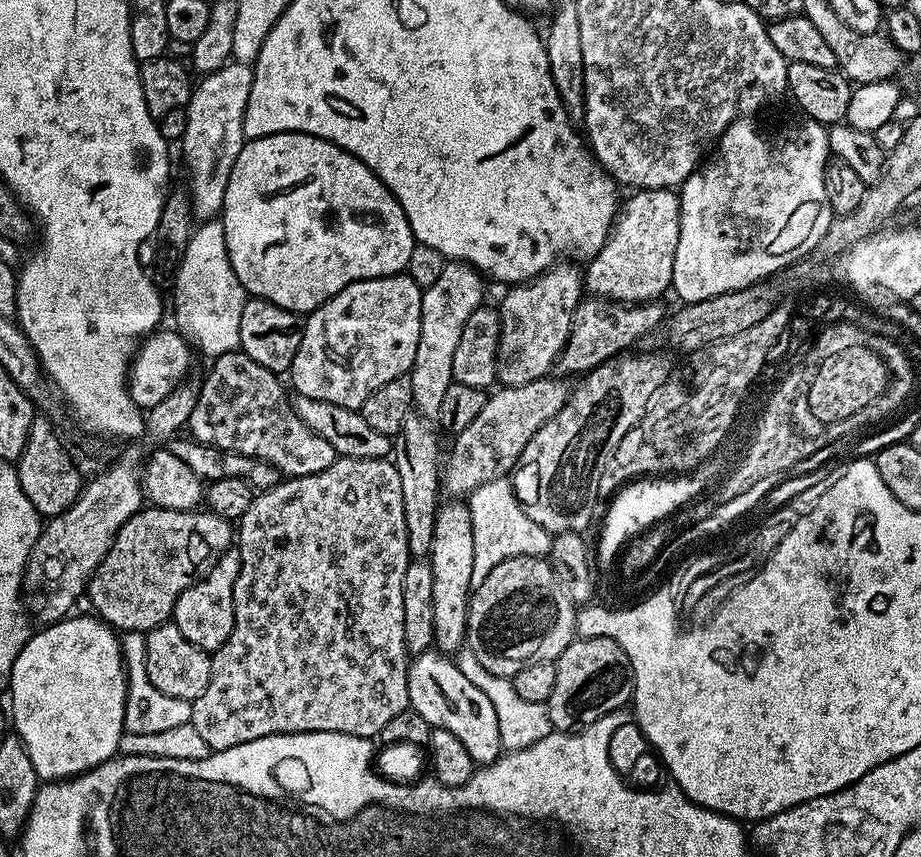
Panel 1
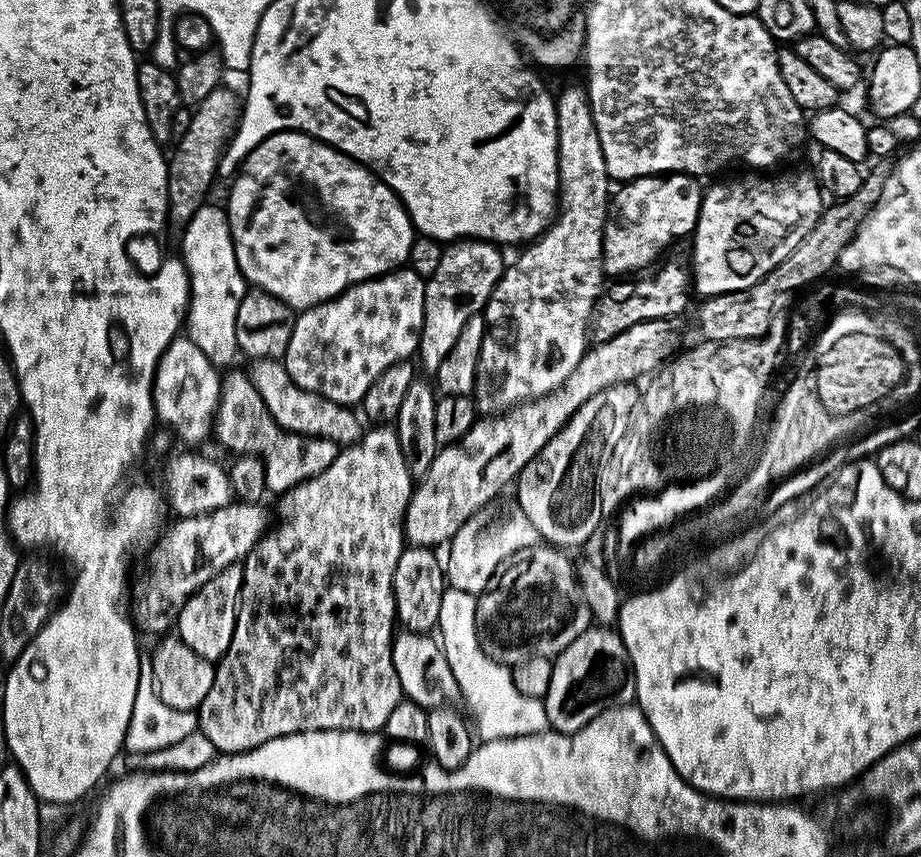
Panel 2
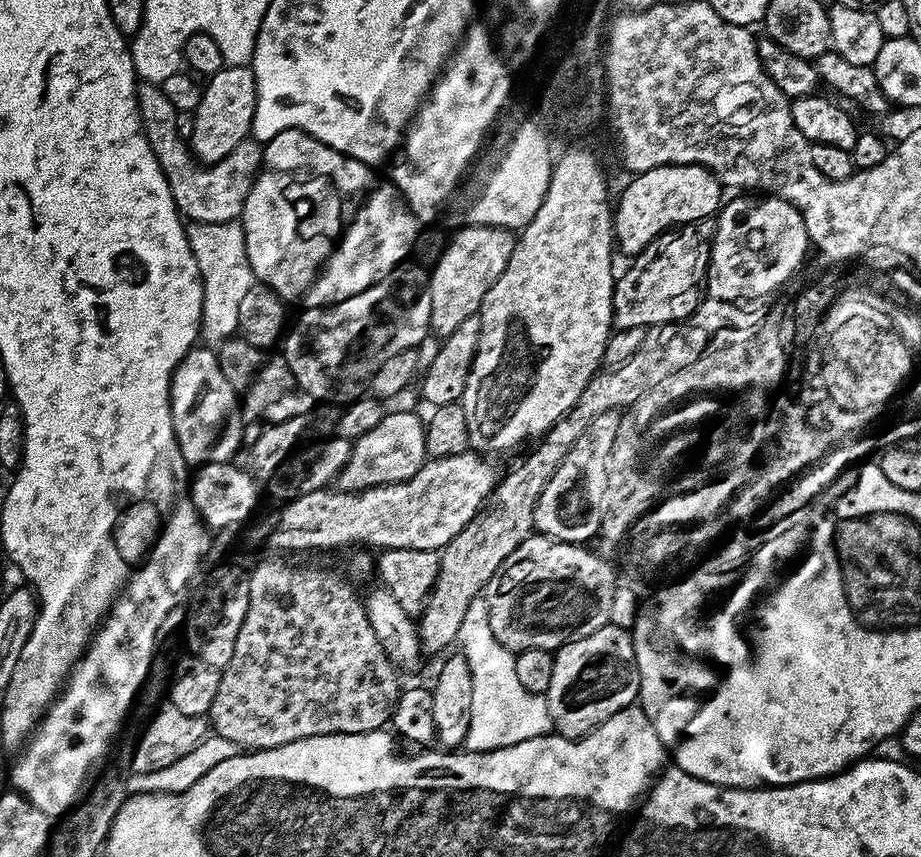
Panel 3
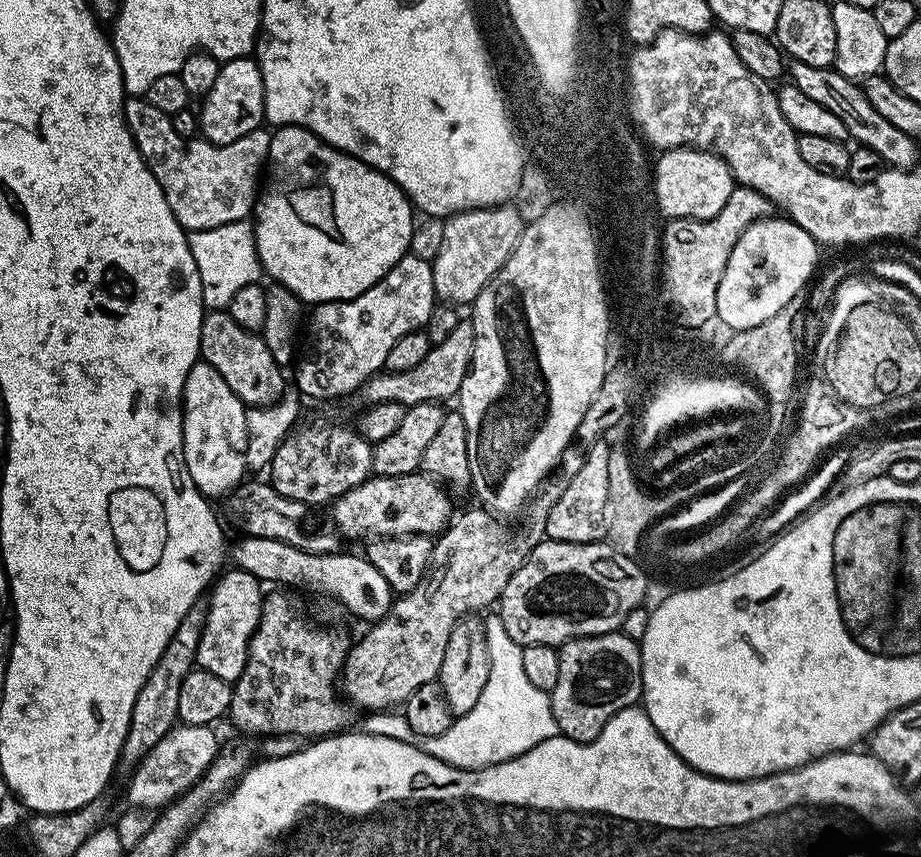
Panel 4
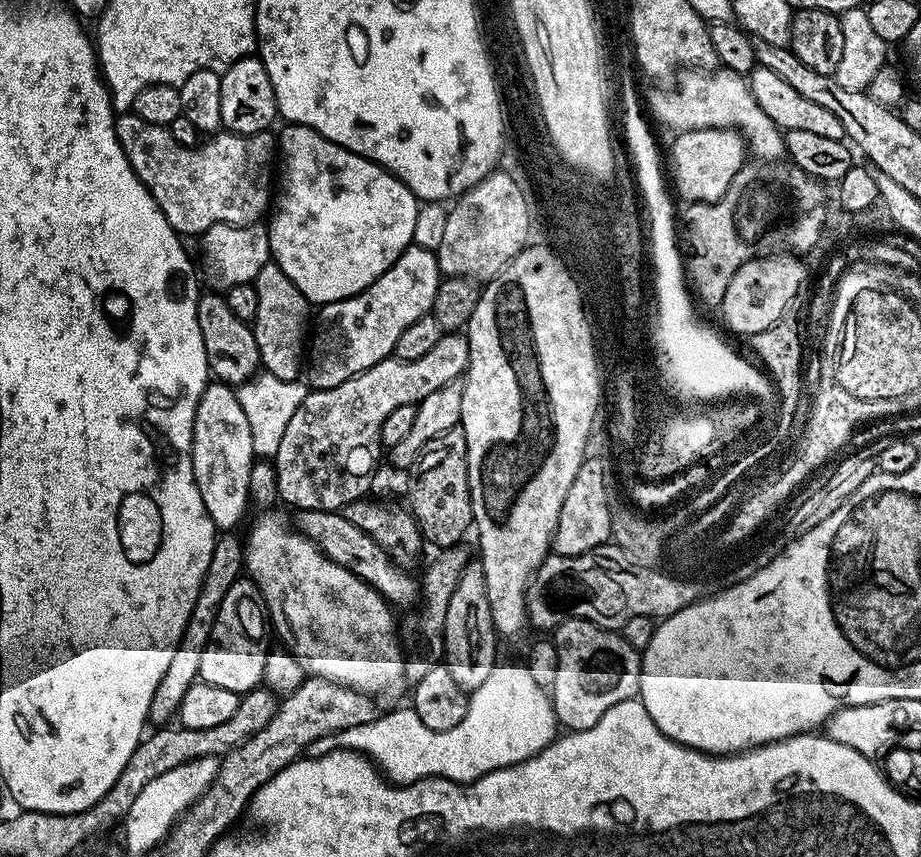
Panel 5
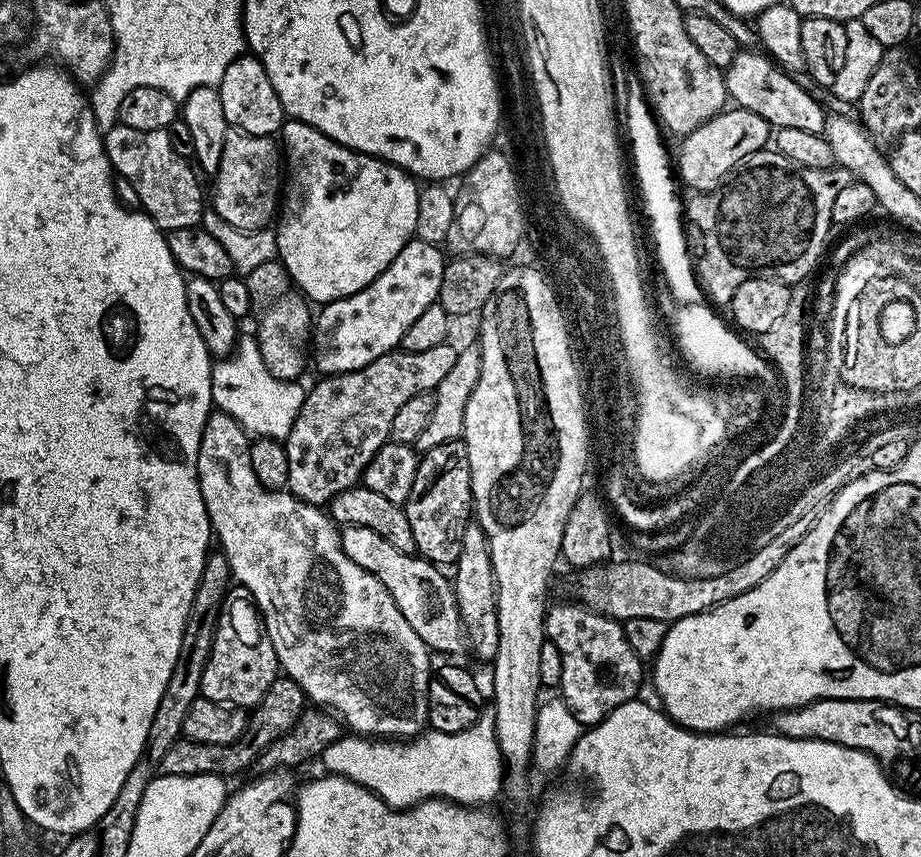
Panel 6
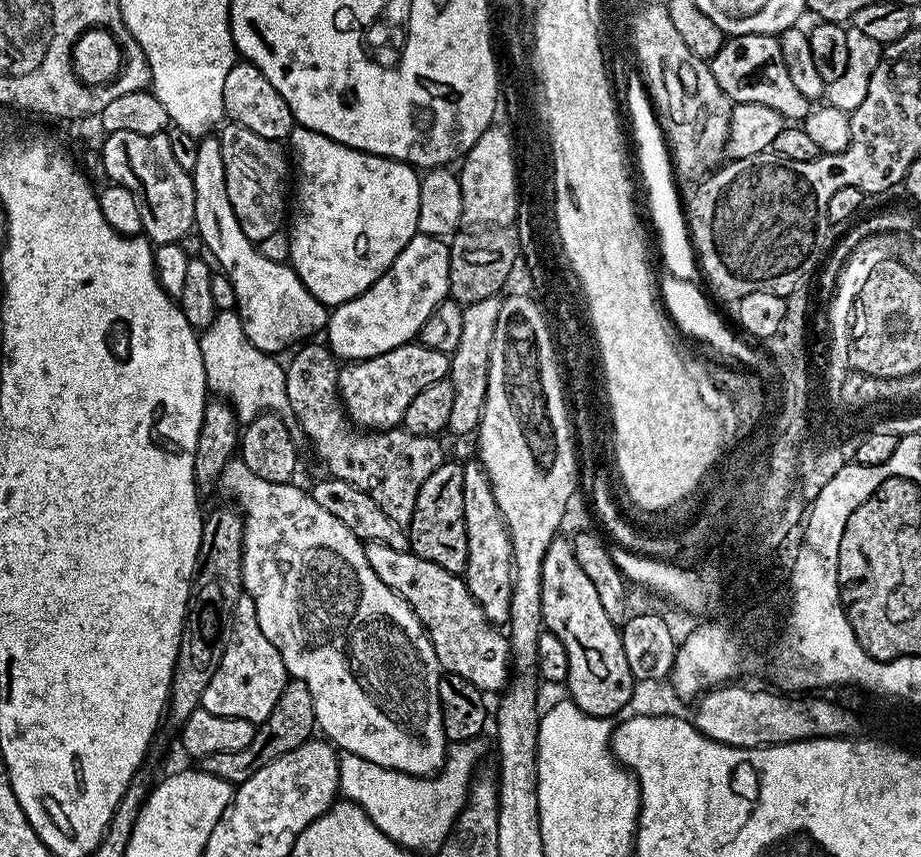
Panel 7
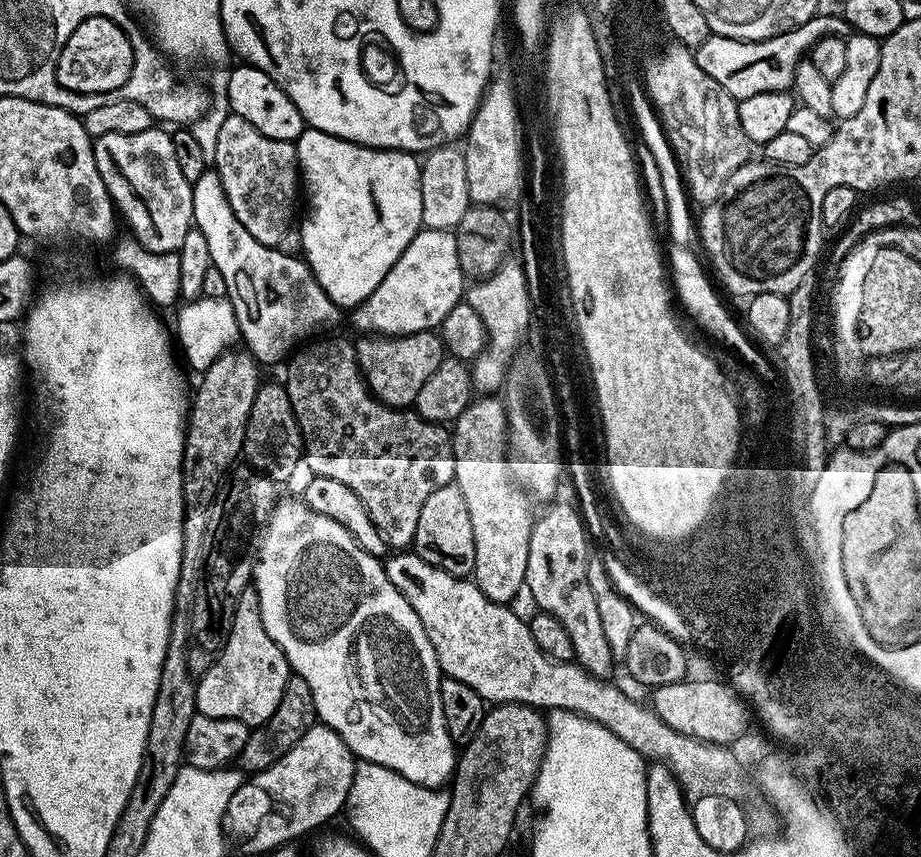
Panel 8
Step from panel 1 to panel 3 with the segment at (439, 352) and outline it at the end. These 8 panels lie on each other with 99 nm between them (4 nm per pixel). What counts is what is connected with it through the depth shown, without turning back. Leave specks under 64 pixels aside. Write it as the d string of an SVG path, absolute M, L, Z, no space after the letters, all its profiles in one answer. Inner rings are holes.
M469 224L457 227L455 231L448 236L442 258L431 265L428 278L430 332L441 338L454 334L454 330L458 330L466 318L479 313L490 286L494 286L502 270L506 270L506 262L510 262L510 254L516 245L516 236L510 228Z

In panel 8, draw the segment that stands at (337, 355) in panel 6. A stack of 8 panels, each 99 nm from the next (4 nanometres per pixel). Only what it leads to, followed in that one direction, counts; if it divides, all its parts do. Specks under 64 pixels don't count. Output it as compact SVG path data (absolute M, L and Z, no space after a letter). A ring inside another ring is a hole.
M424 228L406 246L382 282L361 304L351 309L352 324L360 334L409 336L439 329L440 323L466 296L466 277L458 262L456 237L451 231Z

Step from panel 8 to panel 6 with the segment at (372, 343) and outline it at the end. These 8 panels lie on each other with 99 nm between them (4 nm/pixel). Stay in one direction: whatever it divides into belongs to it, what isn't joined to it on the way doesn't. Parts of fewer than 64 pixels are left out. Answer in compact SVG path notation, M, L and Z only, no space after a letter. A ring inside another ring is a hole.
M452 342L417 352L393 350L374 358L362 370L324 376L312 389L309 387L293 428L283 441L286 462L290 462L287 491L307 504L324 506L342 490L357 487L372 455L389 443L394 414L414 394L435 392L438 382L454 367L457 351Z

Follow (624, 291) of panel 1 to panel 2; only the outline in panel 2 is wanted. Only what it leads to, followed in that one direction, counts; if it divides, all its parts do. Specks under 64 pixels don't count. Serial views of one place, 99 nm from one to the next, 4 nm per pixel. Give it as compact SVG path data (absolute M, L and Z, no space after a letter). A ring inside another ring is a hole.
M681 172L643 176L621 183L611 197L604 223L602 262L605 277L628 278L643 273L657 263L656 256L665 255L663 252L671 246L672 240L680 240L684 235L685 239L695 232L705 193L700 184L697 177Z

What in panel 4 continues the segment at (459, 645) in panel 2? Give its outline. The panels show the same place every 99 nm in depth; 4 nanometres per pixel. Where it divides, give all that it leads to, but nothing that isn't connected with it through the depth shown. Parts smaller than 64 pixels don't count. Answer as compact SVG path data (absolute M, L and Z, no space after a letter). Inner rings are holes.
M498 614L490 615L484 620L490 672L477 705L469 714L453 719L446 734L427 737L422 744L425 752L455 768L488 768L559 735L549 693L531 685L523 672L523 645L510 638Z

